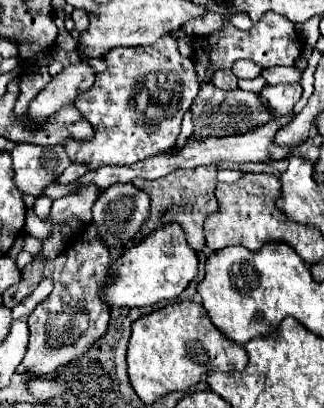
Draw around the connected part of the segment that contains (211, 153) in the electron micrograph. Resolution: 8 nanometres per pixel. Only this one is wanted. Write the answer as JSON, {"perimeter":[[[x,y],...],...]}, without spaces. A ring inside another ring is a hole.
{"perimeter":[[[285,119],[281,121],[273,121],[269,125],[263,125],[259,129],[247,131],[245,135],[231,135],[231,137],[187,137],[187,143],[183,147],[171,147],[167,153],[159,153],[159,157],[149,157],[143,161],[137,161],[135,165],[121,165],[121,167],[103,167],[103,169],[95,169],[95,173],[85,173],[81,179],[77,179],[75,183],[69,185],[49,185],[45,195],[49,195],[51,199],[57,197],[65,197],[65,193],[75,193],[75,189],[79,189],[79,185],[87,185],[87,181],[95,181],[95,185],[99,185],[99,189],[107,189],[113,183],[129,183],[137,177],[141,179],[159,179],[175,169],[187,169],[187,167],[197,167],[197,165],[211,165],[219,159],[229,159],[229,161],[275,161],[275,159],[289,159],[291,151],[283,149],[283,147],[275,147],[273,145],[273,137],[279,129],[279,125],[283,125]]]}

